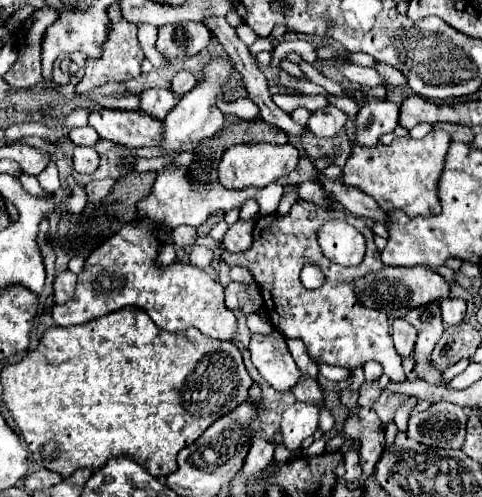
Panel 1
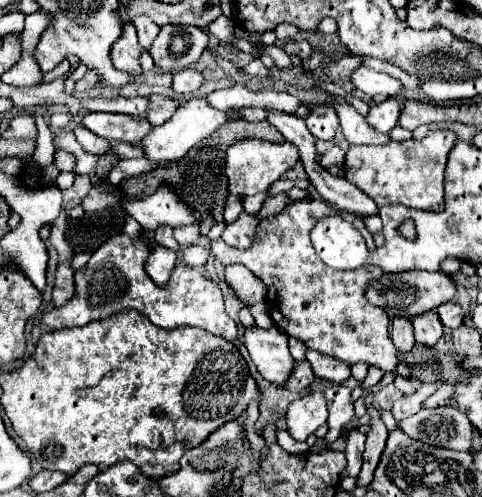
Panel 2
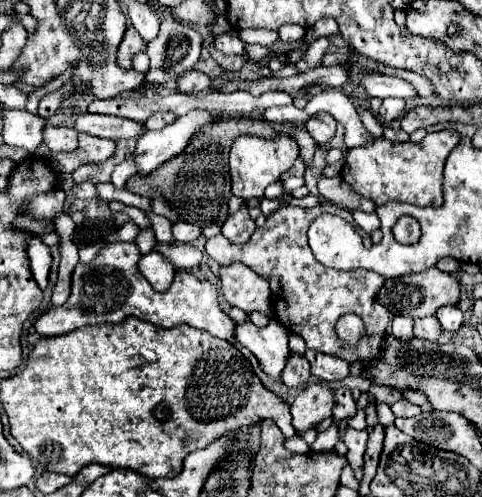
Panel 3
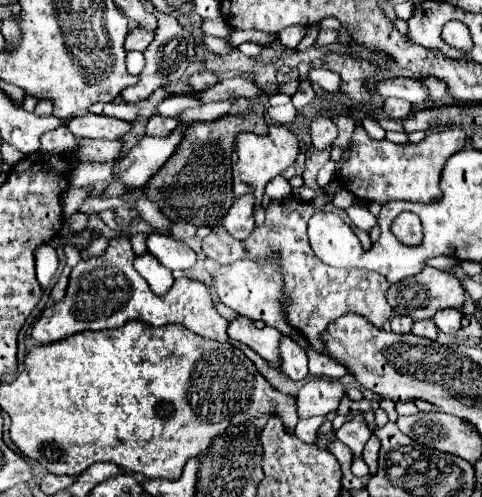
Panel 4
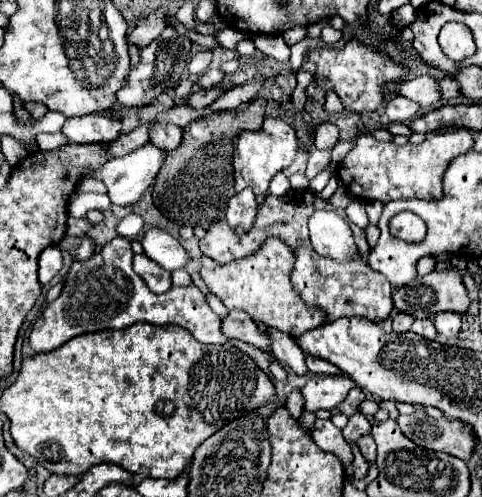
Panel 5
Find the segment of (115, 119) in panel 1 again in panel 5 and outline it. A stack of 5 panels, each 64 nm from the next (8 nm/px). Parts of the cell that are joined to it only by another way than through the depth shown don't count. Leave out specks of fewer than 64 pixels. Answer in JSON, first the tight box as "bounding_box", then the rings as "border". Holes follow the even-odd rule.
{"bounding_box":[62,116,122,144],"border":[[[80,116],[68,118],[62,134],[66,136],[68,144],[110,144],[120,136],[122,124],[110,116]]]}

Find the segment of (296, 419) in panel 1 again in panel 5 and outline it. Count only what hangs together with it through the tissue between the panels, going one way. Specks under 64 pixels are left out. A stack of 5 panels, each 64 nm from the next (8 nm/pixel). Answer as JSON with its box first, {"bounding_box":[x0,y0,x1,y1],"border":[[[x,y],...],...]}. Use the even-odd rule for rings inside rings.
{"bounding_box":[302,376,354,410],"border":[[[314,376],[302,388],[304,410],[332,410],[336,408],[348,392],[354,388],[354,380],[348,376]]]}

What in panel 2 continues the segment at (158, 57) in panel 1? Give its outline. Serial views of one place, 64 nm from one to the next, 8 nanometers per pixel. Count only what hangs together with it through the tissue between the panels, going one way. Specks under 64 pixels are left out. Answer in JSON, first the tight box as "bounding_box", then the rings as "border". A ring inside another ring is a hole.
{"bounding_box":[132,16,160,50],"border":[[[132,16],[132,24],[138,30],[140,44],[144,46],[144,50],[148,50],[150,44],[152,44],[152,40],[156,38],[156,32],[160,30],[160,26],[154,20],[150,20],[148,16]]]}

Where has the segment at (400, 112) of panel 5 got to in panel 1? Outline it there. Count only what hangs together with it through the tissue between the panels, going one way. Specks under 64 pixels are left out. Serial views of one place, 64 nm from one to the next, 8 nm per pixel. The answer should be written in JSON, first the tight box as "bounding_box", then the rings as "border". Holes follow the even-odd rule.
{"bounding_box":[354,100,398,146],"border":[[[372,100],[366,102],[358,112],[358,136],[354,144],[376,146],[378,138],[392,132],[398,126],[398,104],[390,100]]]}

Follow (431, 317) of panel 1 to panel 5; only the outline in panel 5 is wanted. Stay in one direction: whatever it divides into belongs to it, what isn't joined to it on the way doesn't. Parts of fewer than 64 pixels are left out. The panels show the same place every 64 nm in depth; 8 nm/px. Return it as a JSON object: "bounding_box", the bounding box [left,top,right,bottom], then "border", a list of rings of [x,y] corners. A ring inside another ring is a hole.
{"bounding_box":[410,320,436,340],"border":[[[414,320],[414,324],[412,324],[410,330],[416,332],[416,334],[420,334],[420,336],[424,336],[424,338],[430,338],[430,340],[436,338],[436,328],[434,328],[432,320]]]}

